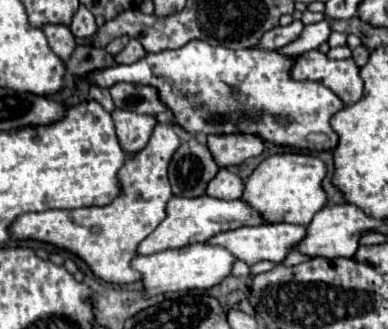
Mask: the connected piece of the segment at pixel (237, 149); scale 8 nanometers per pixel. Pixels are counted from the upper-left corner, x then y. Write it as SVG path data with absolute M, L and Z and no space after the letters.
M231 133L231 135L209 135L207 147L213 151L213 159L227 165L239 165L249 157L257 157L265 151L265 141L259 135Z

